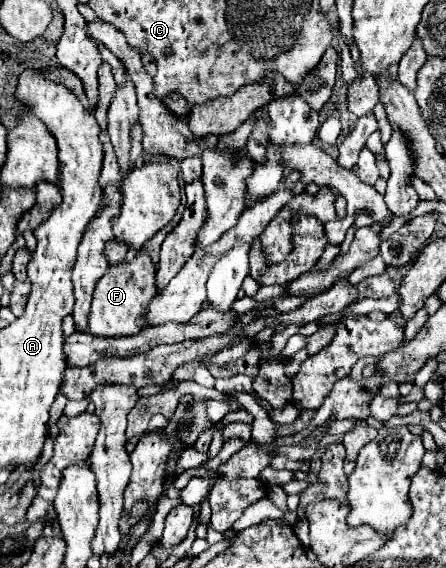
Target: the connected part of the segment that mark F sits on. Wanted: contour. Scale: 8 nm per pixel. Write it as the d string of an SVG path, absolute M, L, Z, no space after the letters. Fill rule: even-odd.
M146 253L136 255L130 263L112 265L108 273L96 283L90 315L88 333L98 337L126 337L140 333L146 325L146 313L150 301L158 295L156 289L156 267Z

